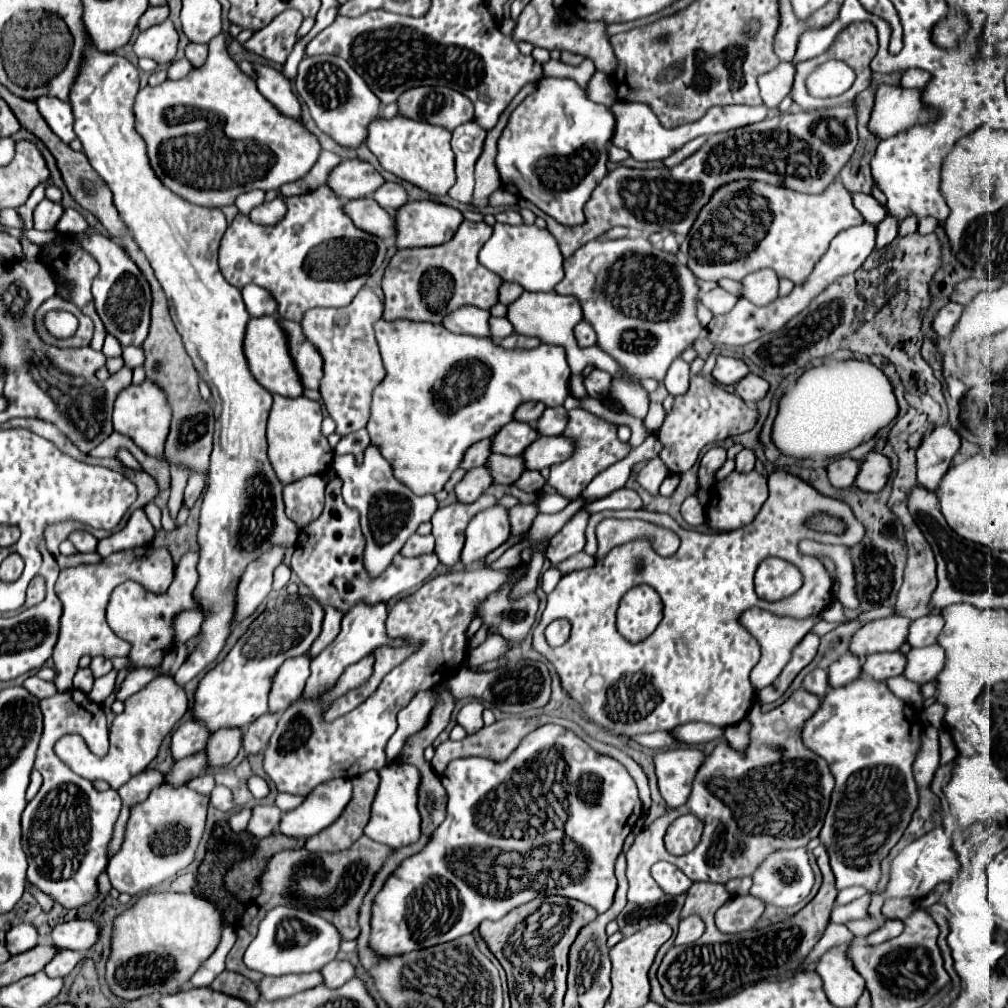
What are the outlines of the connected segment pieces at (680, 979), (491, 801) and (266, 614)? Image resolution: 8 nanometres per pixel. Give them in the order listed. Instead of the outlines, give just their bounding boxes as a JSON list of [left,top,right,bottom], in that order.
[[659,845,837,1003],[369,725,641,957],[193,595,323,733]]

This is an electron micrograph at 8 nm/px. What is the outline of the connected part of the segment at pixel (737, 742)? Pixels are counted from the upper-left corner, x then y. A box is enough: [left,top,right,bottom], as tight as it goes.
[725,721,749,749]

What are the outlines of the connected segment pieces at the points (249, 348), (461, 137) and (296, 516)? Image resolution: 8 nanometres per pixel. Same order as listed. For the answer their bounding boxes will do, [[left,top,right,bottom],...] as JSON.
[[243,315,303,397],[449,121,487,205],[283,477,325,529]]

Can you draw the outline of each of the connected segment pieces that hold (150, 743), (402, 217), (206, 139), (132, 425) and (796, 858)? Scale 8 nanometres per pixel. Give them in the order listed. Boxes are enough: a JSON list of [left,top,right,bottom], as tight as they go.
[[55,673,187,789],[395,201,463,247],[133,35,321,207],[113,381,171,457],[749,849,813,907]]

